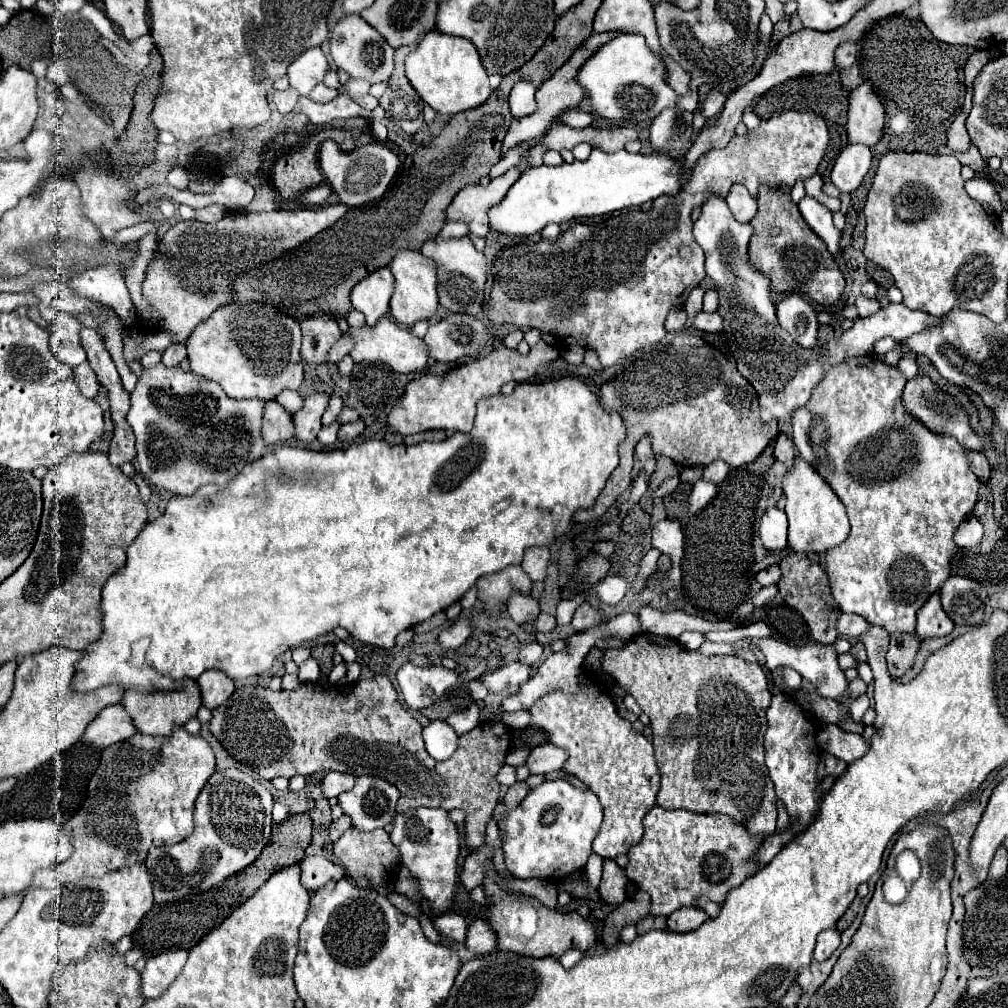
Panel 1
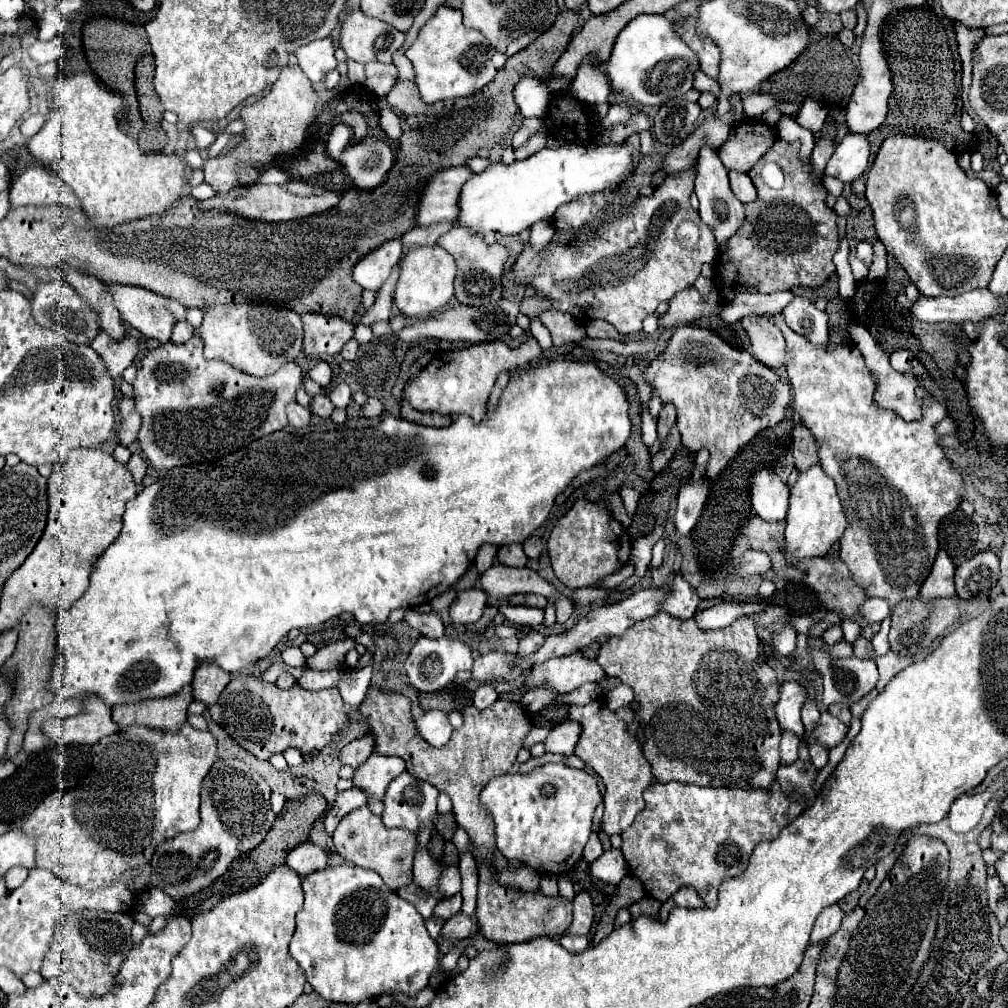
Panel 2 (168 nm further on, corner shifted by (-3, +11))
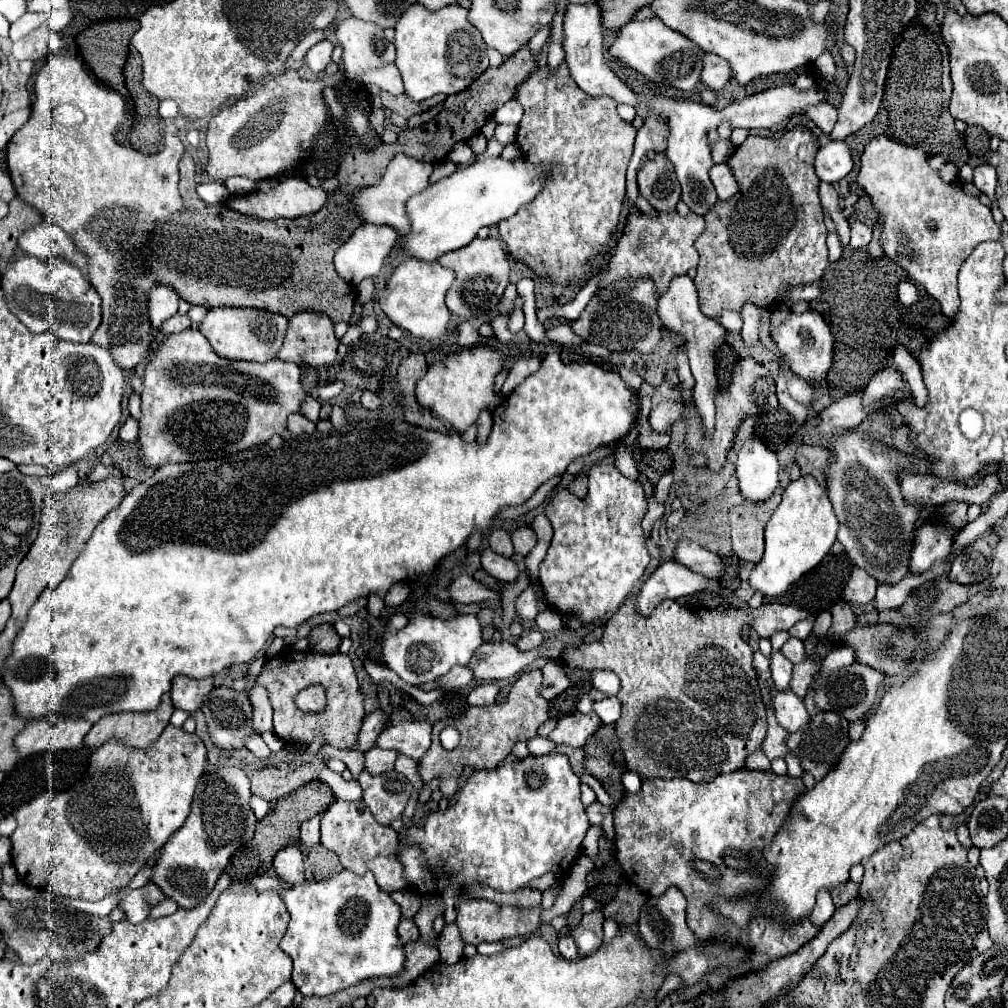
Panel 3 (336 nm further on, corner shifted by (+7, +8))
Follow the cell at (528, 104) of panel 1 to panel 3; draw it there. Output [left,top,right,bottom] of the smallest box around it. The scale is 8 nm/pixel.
[494,98,524,124]

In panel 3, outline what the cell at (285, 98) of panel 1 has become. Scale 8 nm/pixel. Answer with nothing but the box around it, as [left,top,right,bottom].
[206,70,328,182]

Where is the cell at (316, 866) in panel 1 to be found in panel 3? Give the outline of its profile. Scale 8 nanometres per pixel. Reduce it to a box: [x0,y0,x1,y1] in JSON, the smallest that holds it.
[274,846,304,886]

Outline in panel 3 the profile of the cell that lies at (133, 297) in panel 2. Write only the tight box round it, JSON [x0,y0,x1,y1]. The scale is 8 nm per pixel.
[146,286,180,330]

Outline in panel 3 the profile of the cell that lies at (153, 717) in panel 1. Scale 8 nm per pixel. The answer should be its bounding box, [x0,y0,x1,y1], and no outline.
[84,694,172,748]

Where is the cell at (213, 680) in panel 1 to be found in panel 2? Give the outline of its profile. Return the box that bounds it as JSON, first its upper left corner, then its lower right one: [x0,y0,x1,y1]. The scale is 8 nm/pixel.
[192,663,230,705]

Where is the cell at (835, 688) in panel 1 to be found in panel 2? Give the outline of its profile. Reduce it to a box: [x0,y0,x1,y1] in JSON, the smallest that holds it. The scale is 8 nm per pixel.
[812,651,878,707]

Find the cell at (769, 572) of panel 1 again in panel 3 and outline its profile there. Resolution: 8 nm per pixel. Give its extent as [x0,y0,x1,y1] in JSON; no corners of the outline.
[676,540,726,578]

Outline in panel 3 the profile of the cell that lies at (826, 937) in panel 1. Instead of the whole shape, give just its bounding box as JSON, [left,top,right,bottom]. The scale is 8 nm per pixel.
[810,890,836,928]

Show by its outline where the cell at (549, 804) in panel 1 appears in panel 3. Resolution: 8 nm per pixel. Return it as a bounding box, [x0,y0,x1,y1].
[400,754,590,893]

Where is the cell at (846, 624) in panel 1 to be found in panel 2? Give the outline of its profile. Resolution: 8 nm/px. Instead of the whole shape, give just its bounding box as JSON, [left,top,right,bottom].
[860,597,888,623]

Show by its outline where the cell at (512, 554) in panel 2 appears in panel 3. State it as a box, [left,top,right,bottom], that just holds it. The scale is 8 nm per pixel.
[488,528,514,558]

